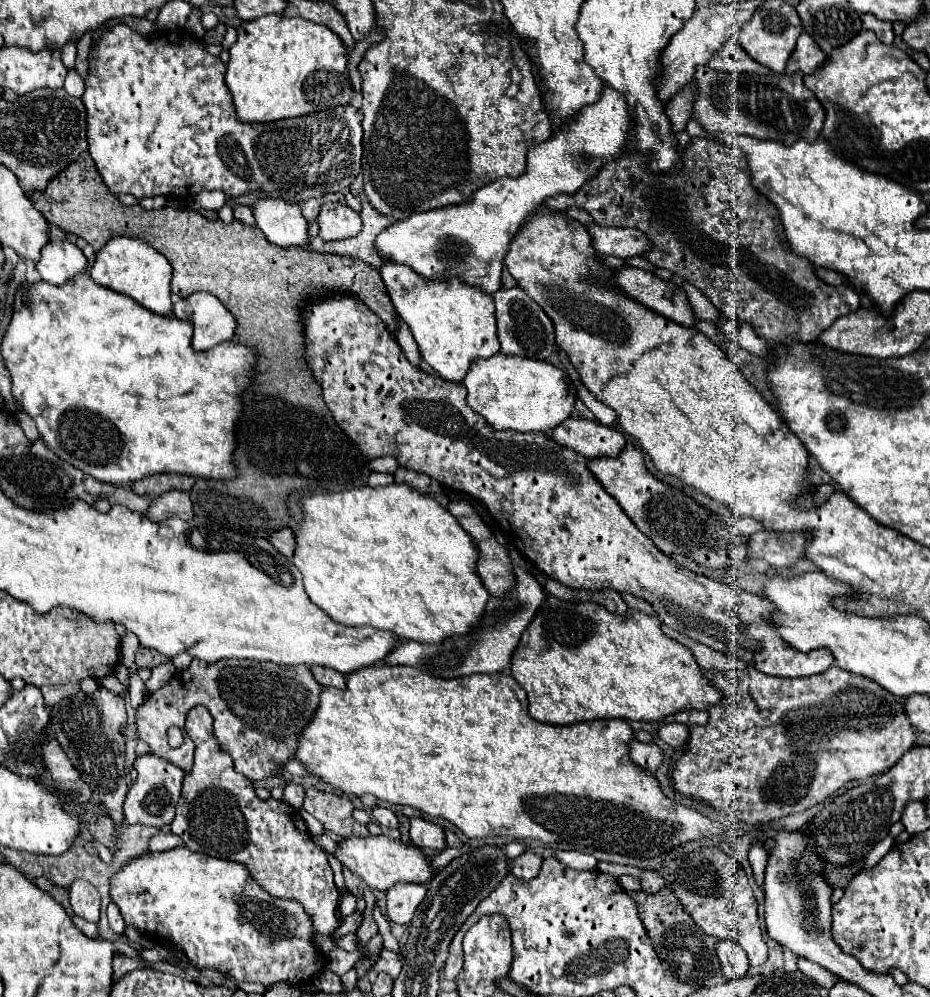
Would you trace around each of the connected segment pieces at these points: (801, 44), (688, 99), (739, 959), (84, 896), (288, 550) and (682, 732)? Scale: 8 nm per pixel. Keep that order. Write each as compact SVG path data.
M800 33L798 43L786 63L786 73L794 73L794 71L802 71L804 75L814 73L816 67L822 65L822 61L826 59L824 51L820 51L820 47L814 43L814 39L810 39L810 35Z
M690 83L686 89L682 89L678 95L674 95L674 99L670 99L670 105L666 107L666 115L672 123L672 131L684 131L688 119L692 117L692 101L694 101L694 91L696 85Z
M720 939L716 943L716 955L720 959L720 969L728 981L742 979L750 969L746 951L742 951L742 947L738 947L738 943L734 943L730 939L728 941Z
M74 881L70 885L70 905L78 917L98 923L100 895L88 881Z
M280 529L274 531L272 535L268 535L268 541L276 547L276 551L280 551L284 557L292 557L292 549L294 549L294 533L290 529Z
M666 723L664 727L660 727L658 733L666 745L676 747L676 749L684 749L686 739L688 739L688 727L680 723Z

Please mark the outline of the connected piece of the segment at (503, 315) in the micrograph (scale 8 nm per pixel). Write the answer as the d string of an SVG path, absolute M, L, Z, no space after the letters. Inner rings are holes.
M520 287L498 289L492 297L496 303L498 337L502 347L500 351L504 355L534 355L536 359L546 361L556 351L556 341L554 341L554 325L550 317L542 311L542 307Z

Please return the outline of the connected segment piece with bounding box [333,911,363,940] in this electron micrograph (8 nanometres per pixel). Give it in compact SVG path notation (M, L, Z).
M355 911L352 915L345 917L341 926L338 928L336 933L334 933L333 939L338 940L343 935L348 934L351 931L352 933L355 933L360 927L362 919L363 916L361 916L357 911Z

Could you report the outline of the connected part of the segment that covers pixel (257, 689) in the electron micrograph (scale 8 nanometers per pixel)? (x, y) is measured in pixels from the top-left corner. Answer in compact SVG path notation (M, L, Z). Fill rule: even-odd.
M192 659L190 667L182 671L182 675L174 675L168 685L158 689L156 693L146 699L146 703L136 711L136 729L138 739L146 741L150 747L150 753L166 759L168 763L178 765L182 771L190 771L194 765L194 741L184 733L184 721L190 709L204 705L212 719L214 719L214 735L218 737L218 745L224 753L230 753L234 761L234 771L242 773L250 781L260 781L266 777L276 775L282 765L294 757L294 751L298 747L298 733L304 729L304 725L310 721L310 715L318 707L318 695L322 691L322 685L318 685L306 665L276 665L276 663L260 663L260 661L238 661L238 659L224 659L218 663L206 663L200 659ZM170 727L180 727L184 733L184 743L178 749L170 751L170 745L166 741L166 731Z

